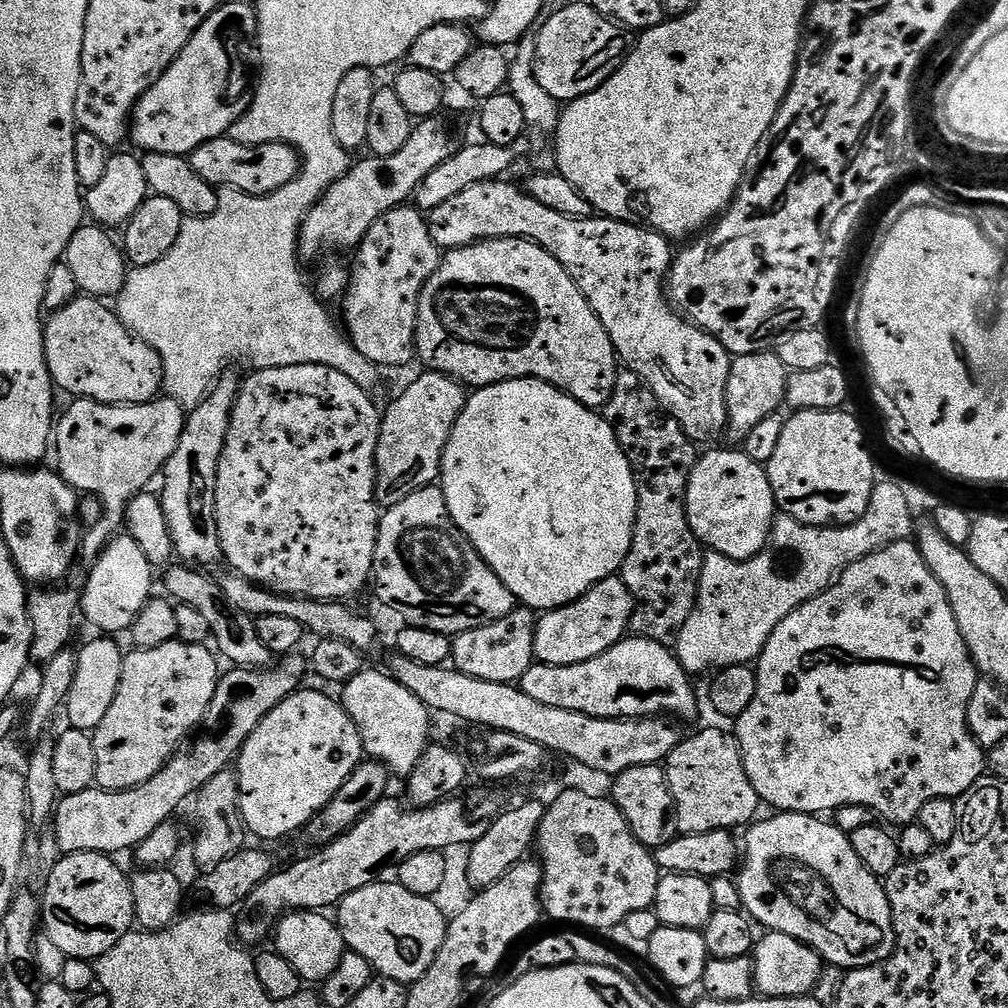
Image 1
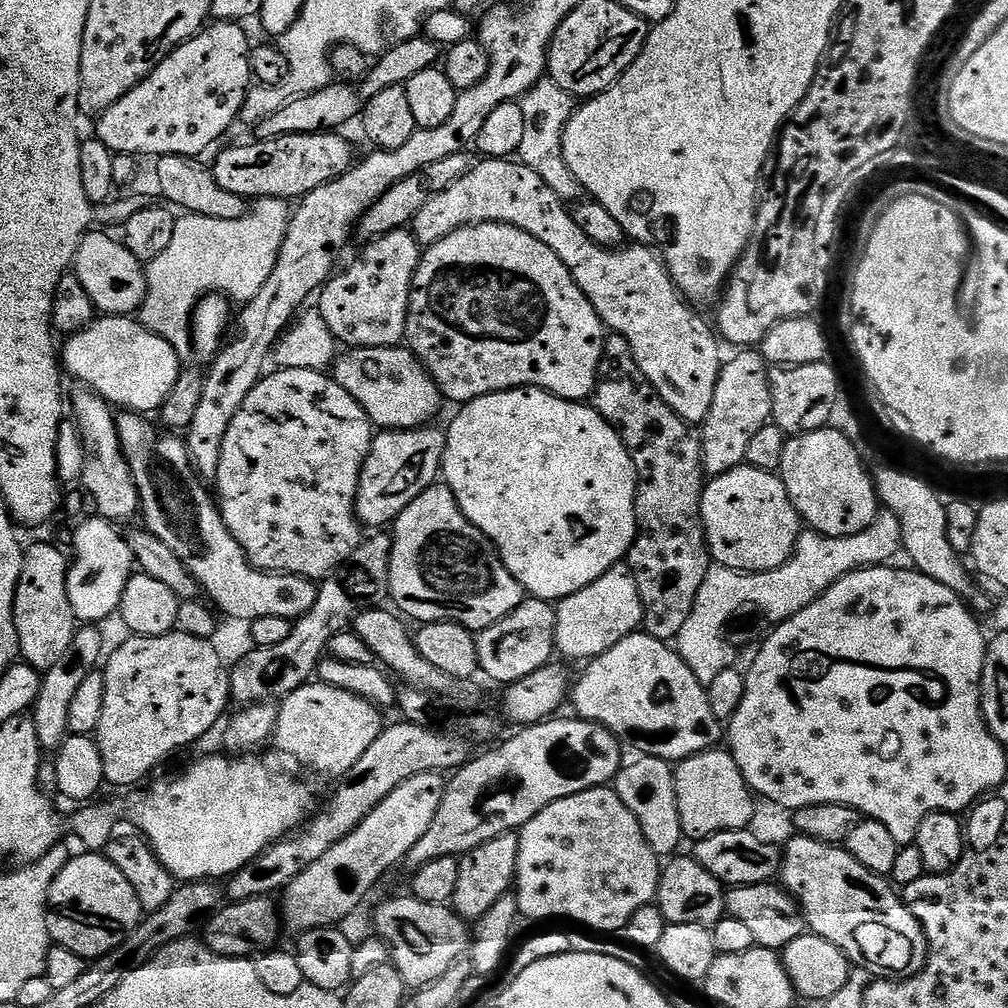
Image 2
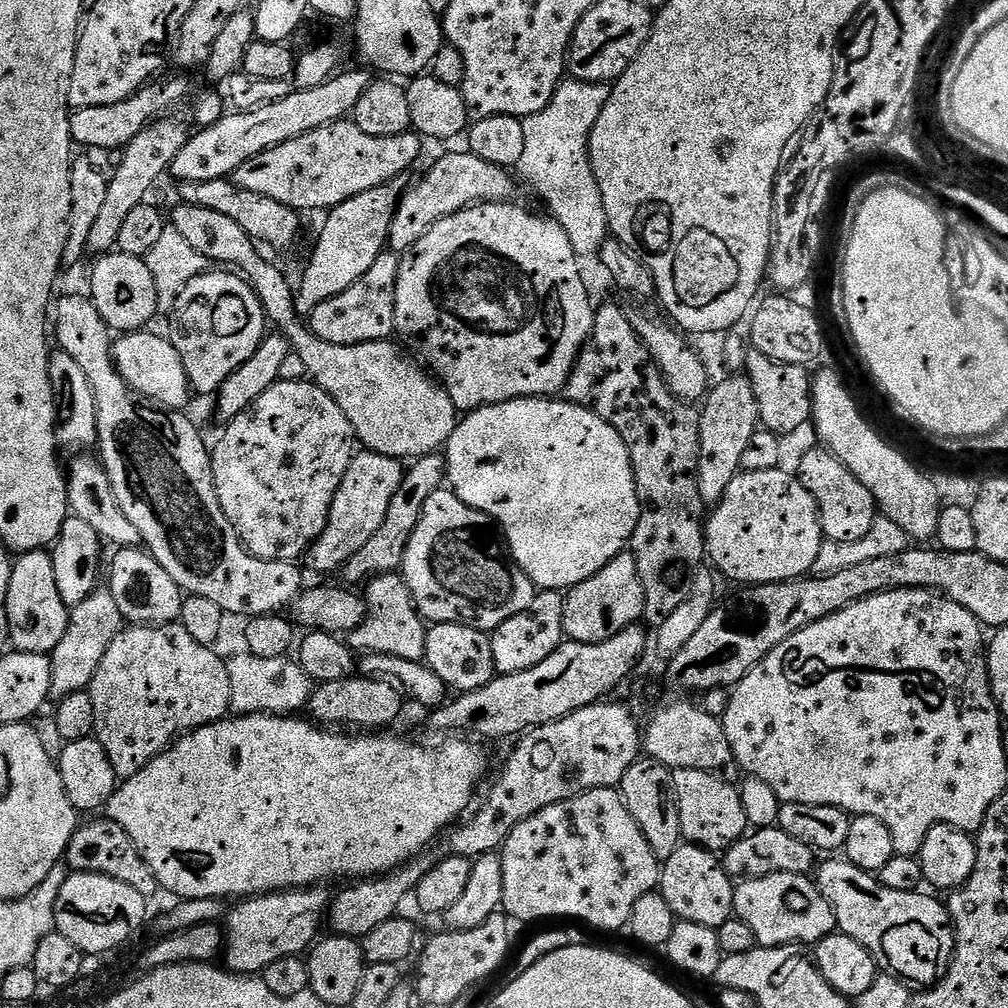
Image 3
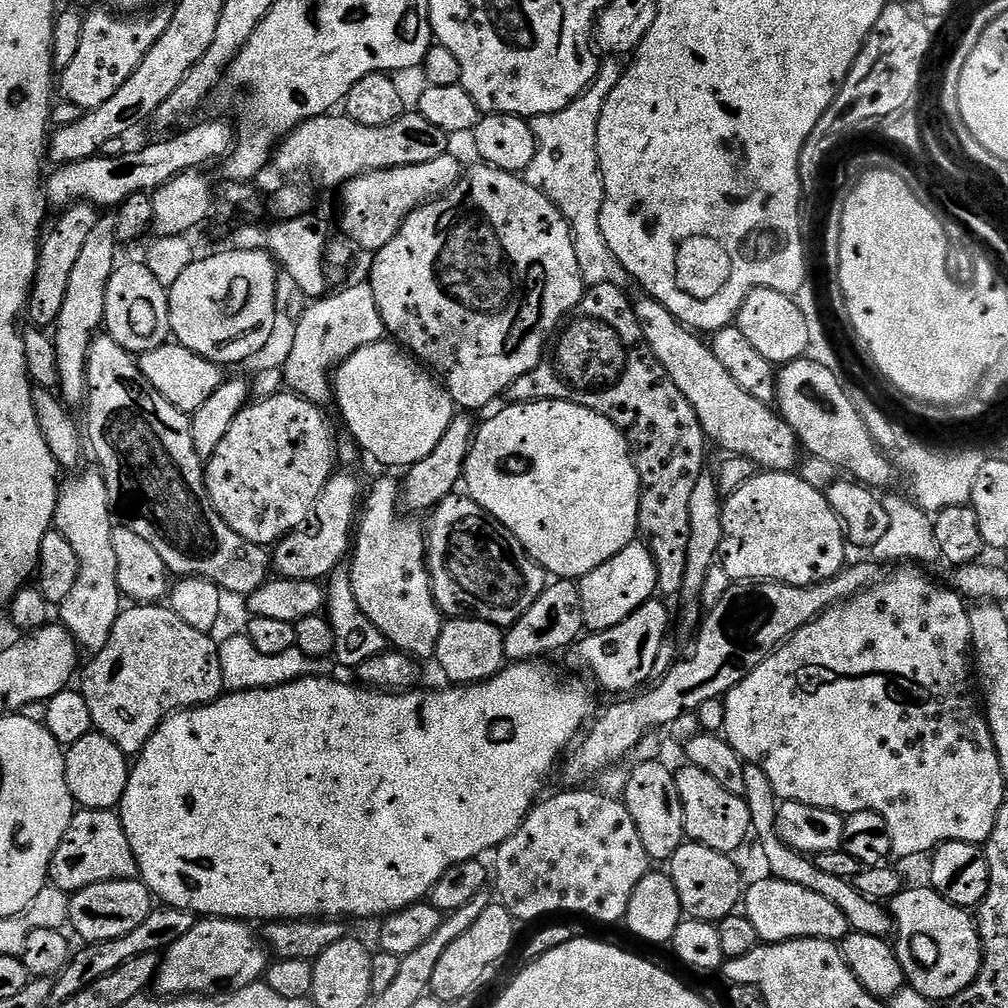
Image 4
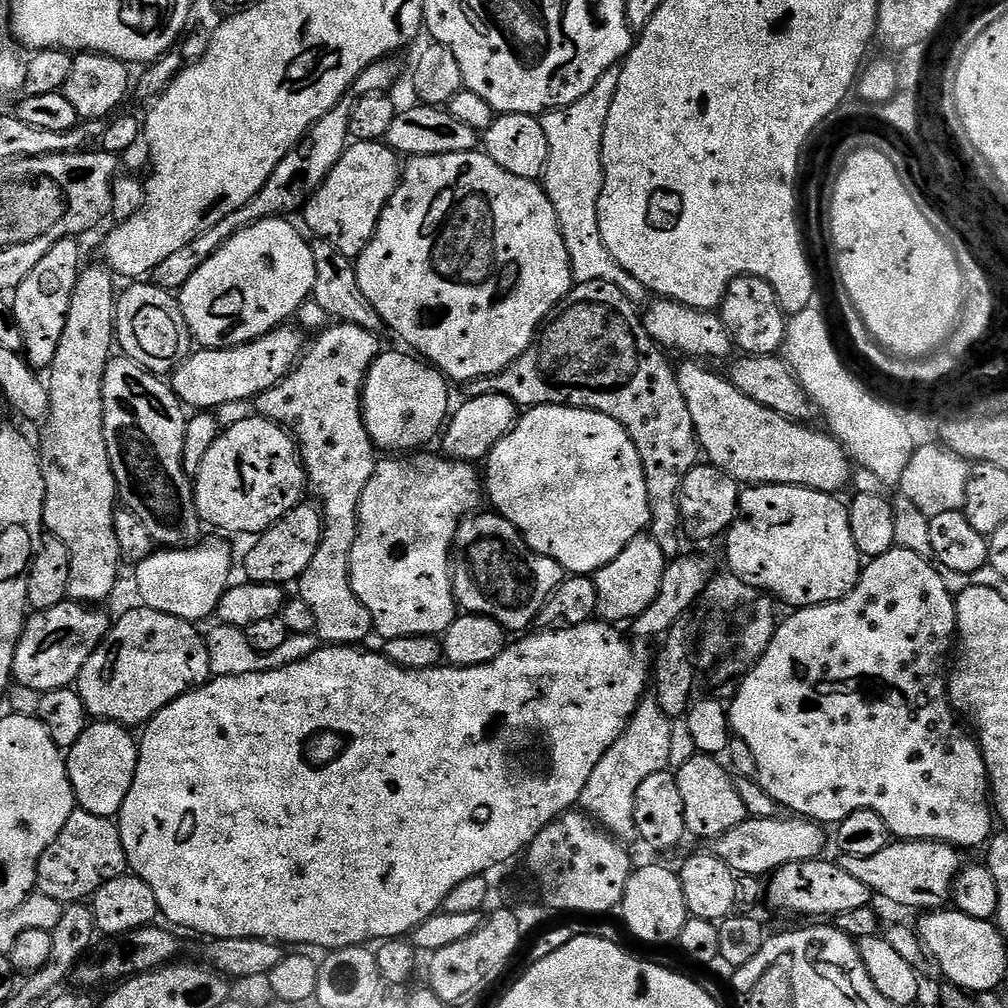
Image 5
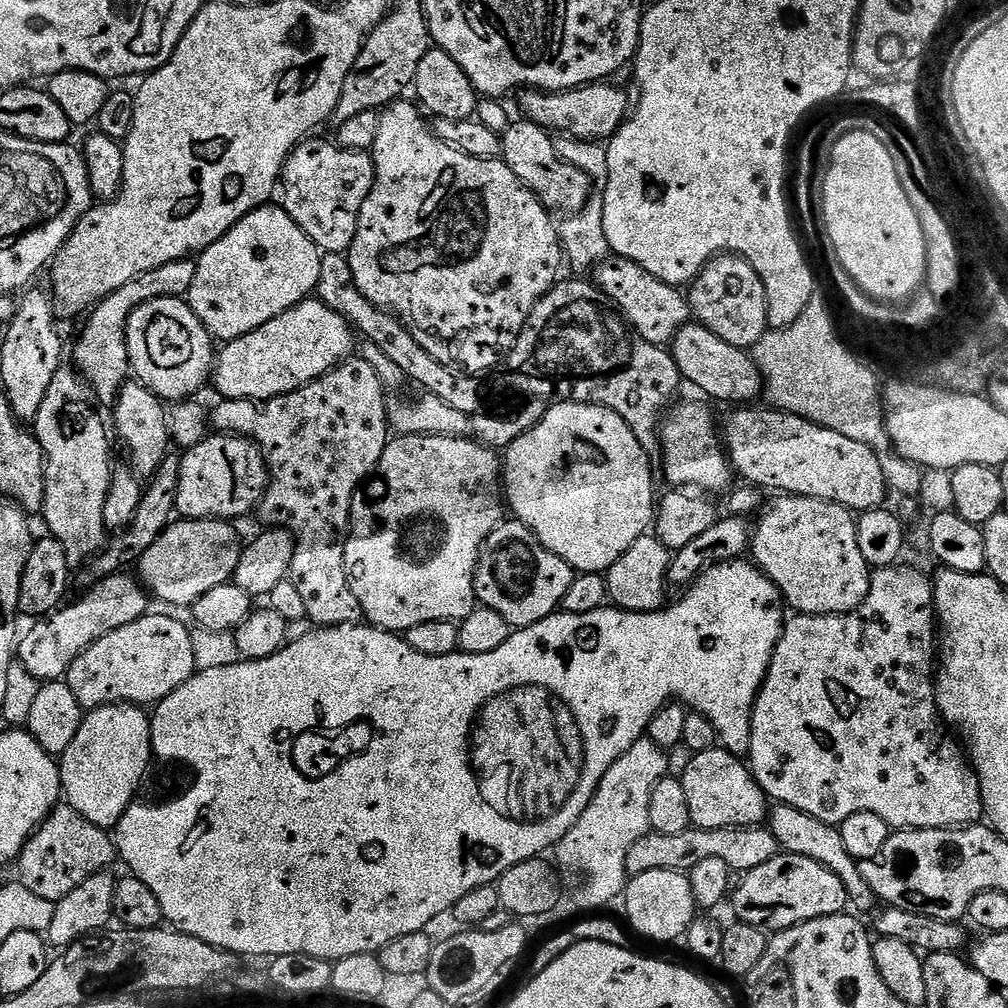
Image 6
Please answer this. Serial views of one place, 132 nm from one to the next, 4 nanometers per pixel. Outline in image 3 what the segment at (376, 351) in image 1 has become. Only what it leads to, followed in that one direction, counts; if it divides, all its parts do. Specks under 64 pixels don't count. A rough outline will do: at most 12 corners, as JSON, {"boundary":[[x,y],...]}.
{"boundary":[[391,250],[349,289],[312,311],[334,344],[387,341],[396,331],[400,256]]}

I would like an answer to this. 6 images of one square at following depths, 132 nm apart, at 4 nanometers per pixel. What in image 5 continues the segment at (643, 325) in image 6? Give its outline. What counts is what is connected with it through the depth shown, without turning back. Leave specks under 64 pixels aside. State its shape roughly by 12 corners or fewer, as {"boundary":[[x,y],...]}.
{"boundary":[[653,299],[646,334],[684,358],[734,352],[719,311]]}

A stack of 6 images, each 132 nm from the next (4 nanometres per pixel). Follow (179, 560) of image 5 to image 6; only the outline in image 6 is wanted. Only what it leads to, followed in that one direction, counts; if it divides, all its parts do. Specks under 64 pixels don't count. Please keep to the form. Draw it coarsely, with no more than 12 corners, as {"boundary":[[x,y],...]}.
{"boundary":[[227,520],[169,523],[138,561],[145,589],[187,609],[235,577]]}

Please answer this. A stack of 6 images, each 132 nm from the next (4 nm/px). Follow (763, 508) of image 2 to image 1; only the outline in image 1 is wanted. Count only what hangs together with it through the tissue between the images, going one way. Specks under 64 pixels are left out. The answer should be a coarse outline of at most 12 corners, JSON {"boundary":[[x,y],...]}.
{"boundary":[[708,452],[688,483],[701,545],[749,560],[778,515],[765,465]]}

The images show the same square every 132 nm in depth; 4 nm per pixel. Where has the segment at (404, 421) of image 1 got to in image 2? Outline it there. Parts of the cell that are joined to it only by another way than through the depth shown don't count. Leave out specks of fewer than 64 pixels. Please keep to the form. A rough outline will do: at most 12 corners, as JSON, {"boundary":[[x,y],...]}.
{"boundary":[[373,435],[356,491],[365,529],[395,525],[437,483],[446,436]]}

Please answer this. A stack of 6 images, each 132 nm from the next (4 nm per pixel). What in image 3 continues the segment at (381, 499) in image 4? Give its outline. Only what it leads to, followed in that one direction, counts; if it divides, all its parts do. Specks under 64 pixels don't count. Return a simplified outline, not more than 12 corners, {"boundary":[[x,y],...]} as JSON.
{"boundary":[[403,575],[347,633],[360,654],[423,661],[428,628]]}

